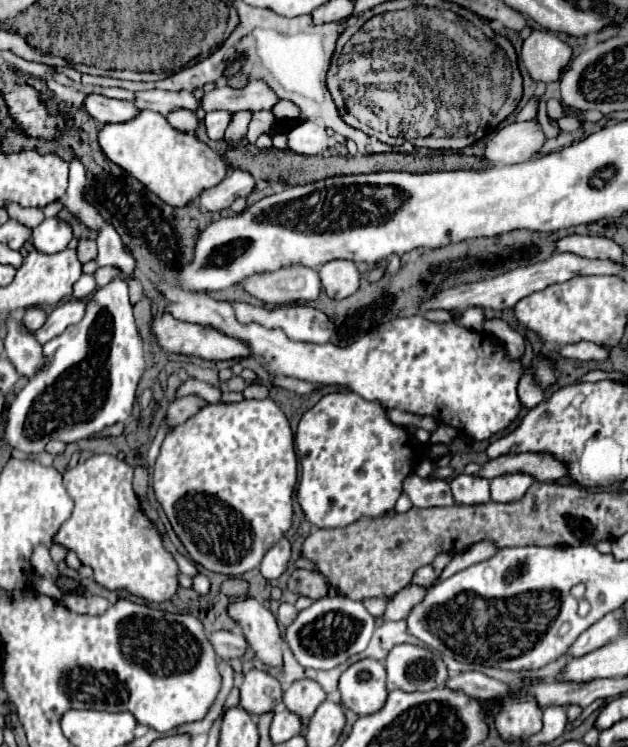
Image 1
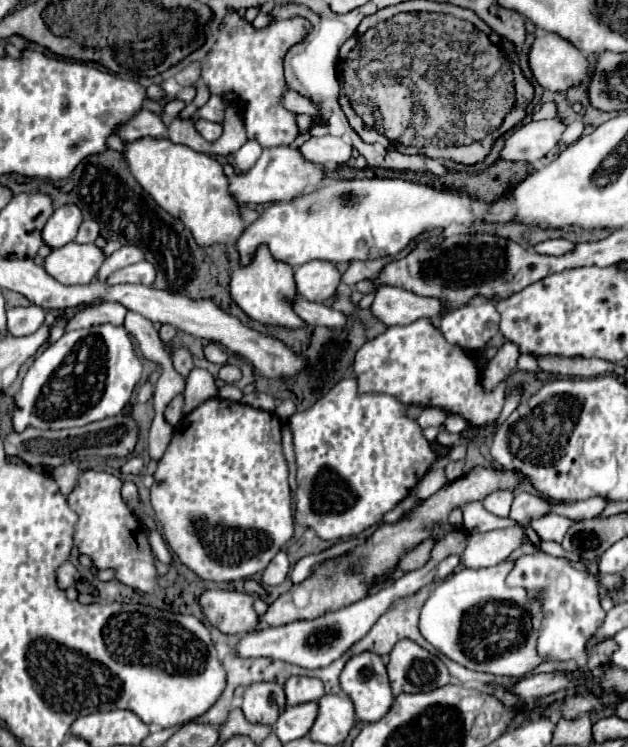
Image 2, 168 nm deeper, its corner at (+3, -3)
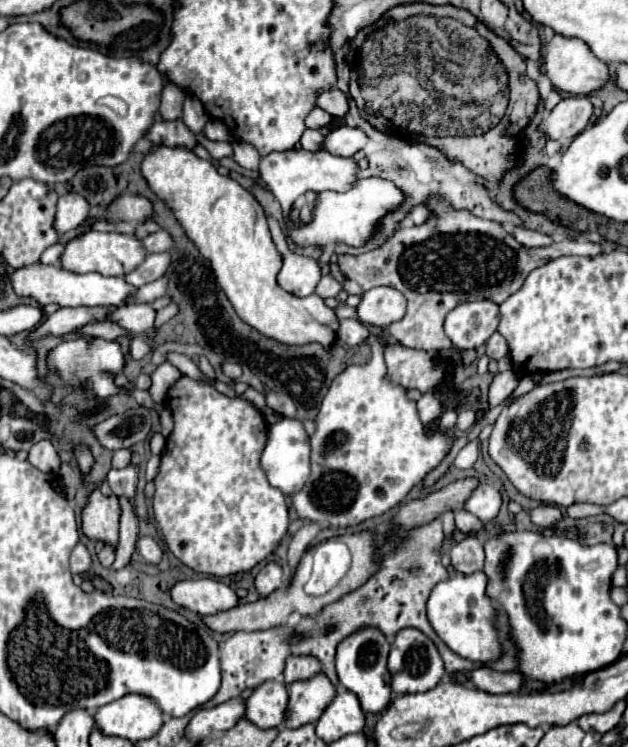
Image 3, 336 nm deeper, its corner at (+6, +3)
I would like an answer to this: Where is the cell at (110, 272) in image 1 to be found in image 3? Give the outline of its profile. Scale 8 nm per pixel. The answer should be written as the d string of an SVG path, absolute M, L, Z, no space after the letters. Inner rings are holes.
M162 252L162 254L148 254L146 260L126 276L126 282L132 284L132 286L142 286L142 284L148 284L148 282L154 282L158 280L160 276L166 274L170 266L170 254L168 252Z

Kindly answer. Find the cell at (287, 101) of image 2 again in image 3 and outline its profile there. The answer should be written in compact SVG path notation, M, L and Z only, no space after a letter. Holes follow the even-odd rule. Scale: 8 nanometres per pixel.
M334 88L330 92L322 92L322 96L318 96L318 106L324 108L334 118L344 118L348 114L348 110L350 110L348 96L338 88Z

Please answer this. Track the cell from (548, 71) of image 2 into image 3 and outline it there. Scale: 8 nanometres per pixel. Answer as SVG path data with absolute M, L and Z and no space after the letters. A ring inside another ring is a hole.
M556 34L550 40L550 44L546 46L544 68L546 68L546 76L550 78L554 88L568 92L568 94L584 94L586 96L586 94L598 92L600 88L606 86L606 82L610 78L608 64L598 60L586 42L582 42L578 38L564 38L560 34Z

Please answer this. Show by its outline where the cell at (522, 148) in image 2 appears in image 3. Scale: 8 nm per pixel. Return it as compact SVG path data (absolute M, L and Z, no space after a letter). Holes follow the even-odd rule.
M588 96L564 98L540 124L540 130L550 140L570 142L588 126L592 114L594 114L594 106Z

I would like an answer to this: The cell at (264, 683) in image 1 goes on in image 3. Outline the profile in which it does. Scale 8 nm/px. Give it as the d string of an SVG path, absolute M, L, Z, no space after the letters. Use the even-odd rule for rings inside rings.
M266 682L246 700L246 718L258 728L278 728L286 722L288 690L282 682Z

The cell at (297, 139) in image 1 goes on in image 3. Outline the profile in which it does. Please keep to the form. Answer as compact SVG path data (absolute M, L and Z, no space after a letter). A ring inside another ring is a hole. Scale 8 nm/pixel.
M338 126L330 130L324 142L324 150L336 156L354 156L356 152L364 150L368 142L368 136L360 128L350 128L350 126Z

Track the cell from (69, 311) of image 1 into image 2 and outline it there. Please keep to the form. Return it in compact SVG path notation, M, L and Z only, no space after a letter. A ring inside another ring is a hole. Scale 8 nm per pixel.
M101 302L101 304L89 304L83 306L73 318L67 320L65 330L75 330L75 328L89 328L95 324L123 324L127 308L119 302Z

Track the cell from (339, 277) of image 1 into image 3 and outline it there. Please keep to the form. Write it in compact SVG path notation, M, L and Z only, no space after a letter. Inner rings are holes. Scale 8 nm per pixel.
M268 218L268 224L270 224L270 232L272 232L272 240L276 248L284 254L282 268L276 276L278 286L294 296L310 296L322 276L318 262L314 258L306 258L306 256L298 256L290 252L280 224L274 218Z

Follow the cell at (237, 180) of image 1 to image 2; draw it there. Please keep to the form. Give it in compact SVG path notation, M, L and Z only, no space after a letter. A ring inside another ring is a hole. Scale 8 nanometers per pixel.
M277 146L263 150L257 164L245 174L235 174L229 182L229 194L237 204L265 204L265 202L289 202L305 186L319 184L323 180L323 168L307 162L299 150L289 146Z

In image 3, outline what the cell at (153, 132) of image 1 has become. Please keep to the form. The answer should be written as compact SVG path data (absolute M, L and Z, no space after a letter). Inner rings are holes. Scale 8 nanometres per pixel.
M154 146L142 162L142 174L150 188L170 204L186 236L210 260L218 286L246 324L288 346L318 342L328 350L334 344L338 330L334 310L320 296L298 298L278 288L276 274L282 266L282 256L270 238L262 206L246 188L228 176L220 176L208 160L186 152L186 148Z

